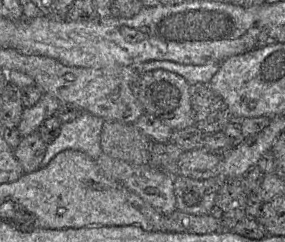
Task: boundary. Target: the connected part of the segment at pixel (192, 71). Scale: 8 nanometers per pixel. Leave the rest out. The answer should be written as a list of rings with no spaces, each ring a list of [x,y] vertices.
[[[152,60],[138,66],[138,70],[140,72],[149,72],[162,69],[182,76],[190,85],[195,83],[208,84],[220,68],[220,64],[221,62],[205,65],[191,65],[168,60]]]

